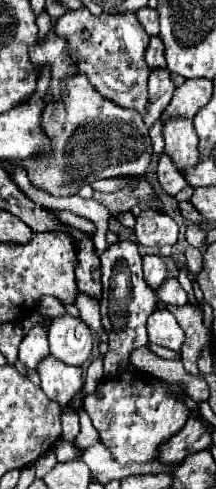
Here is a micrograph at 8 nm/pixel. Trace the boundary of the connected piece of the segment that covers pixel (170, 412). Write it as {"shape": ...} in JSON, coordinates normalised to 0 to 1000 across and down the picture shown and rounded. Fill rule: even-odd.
{"shape":[[[625,771],[606,783],[579,779],[523,779],[523,775],[486,775],[477,783],[458,783],[458,791],[394,812],[394,840],[431,861],[431,873],[458,885],[458,902],[514,922],[514,930],[551,943],[551,947],[588,947],[588,943],[634,943],[634,947],[681,947],[681,943],[718,943],[736,935],[736,914],[782,902],[810,885],[829,885],[847,877],[847,869],[875,857],[875,836],[847,824],[847,787],[838,783],[773,783],[773,779],[736,779],[708,783],[699,771],[681,771],[681,783],[662,771]]]}

